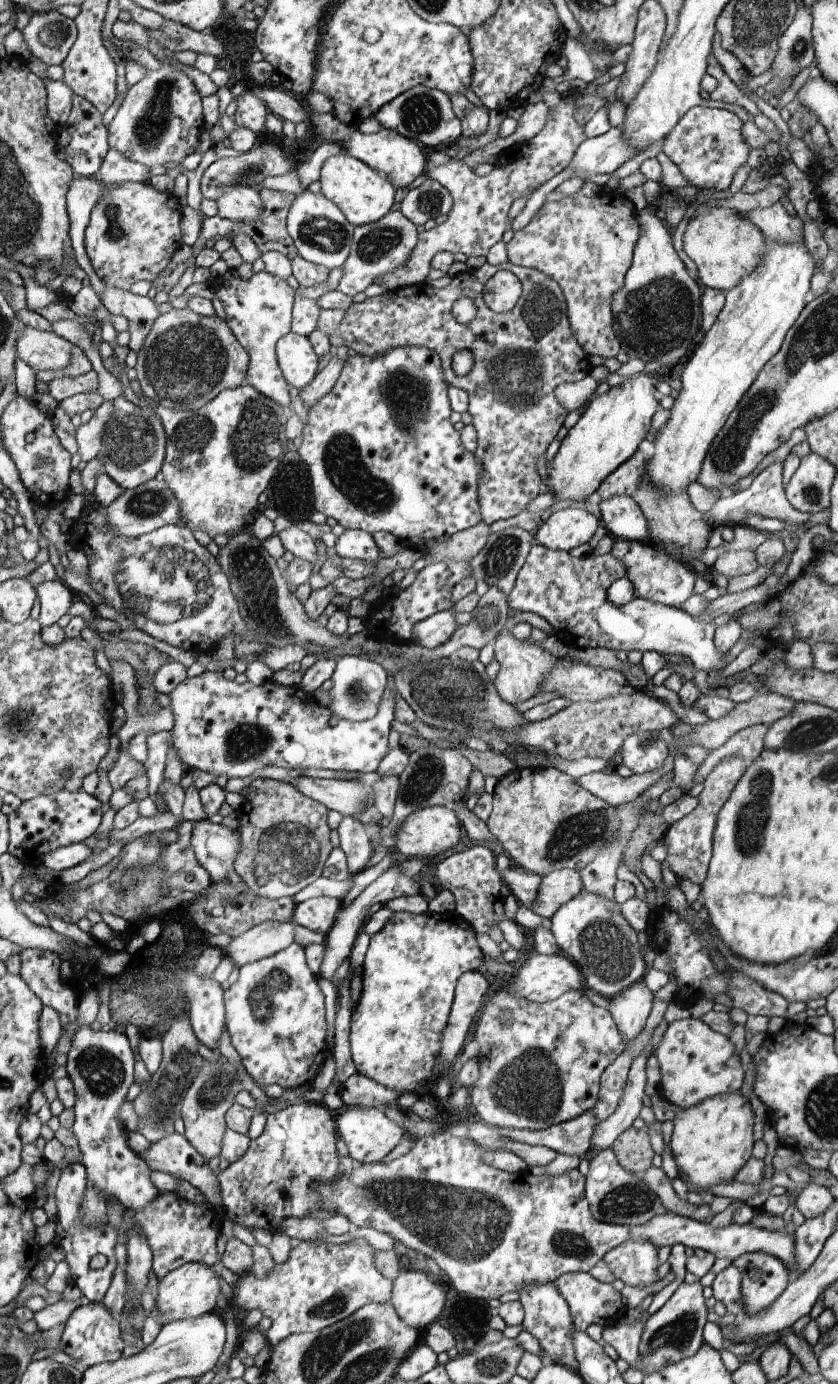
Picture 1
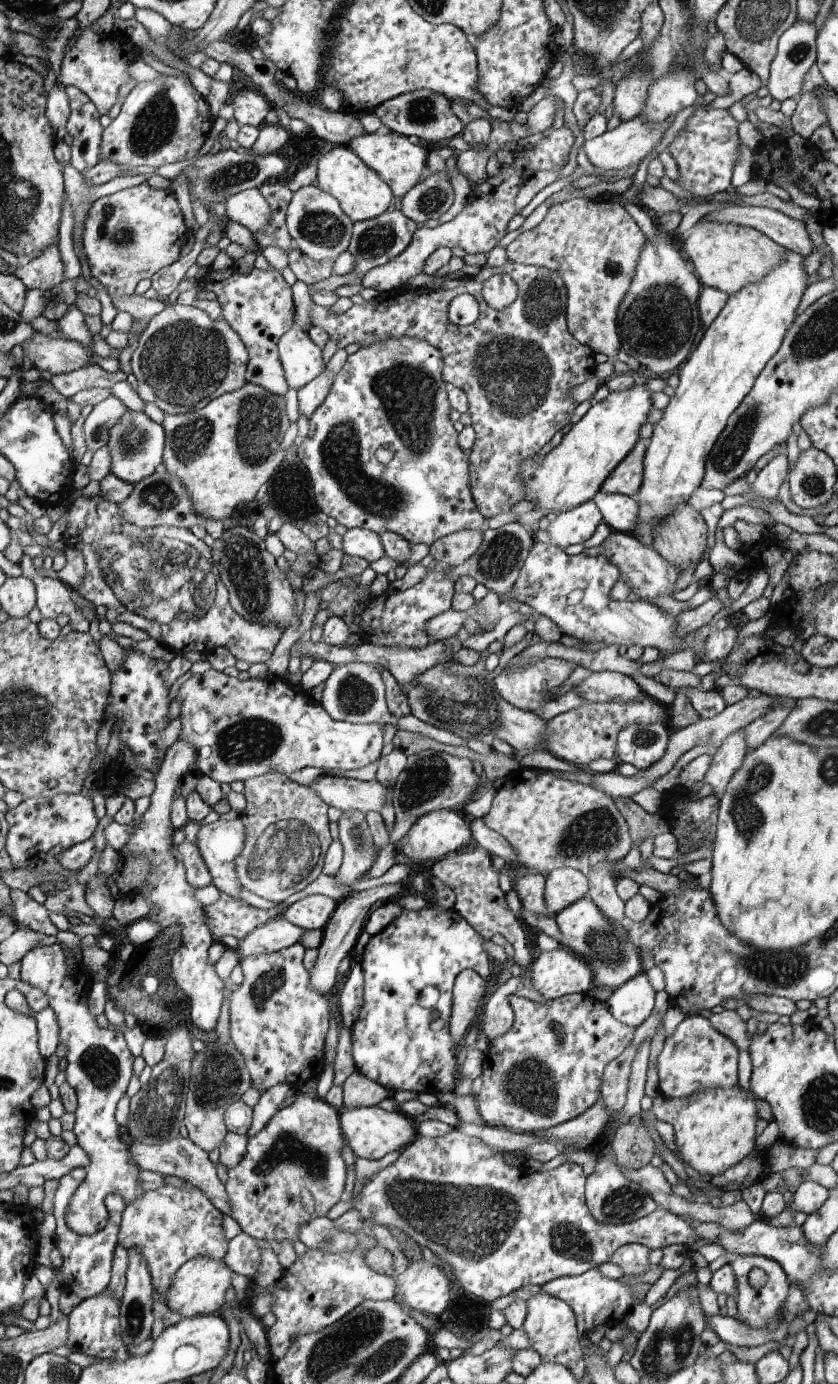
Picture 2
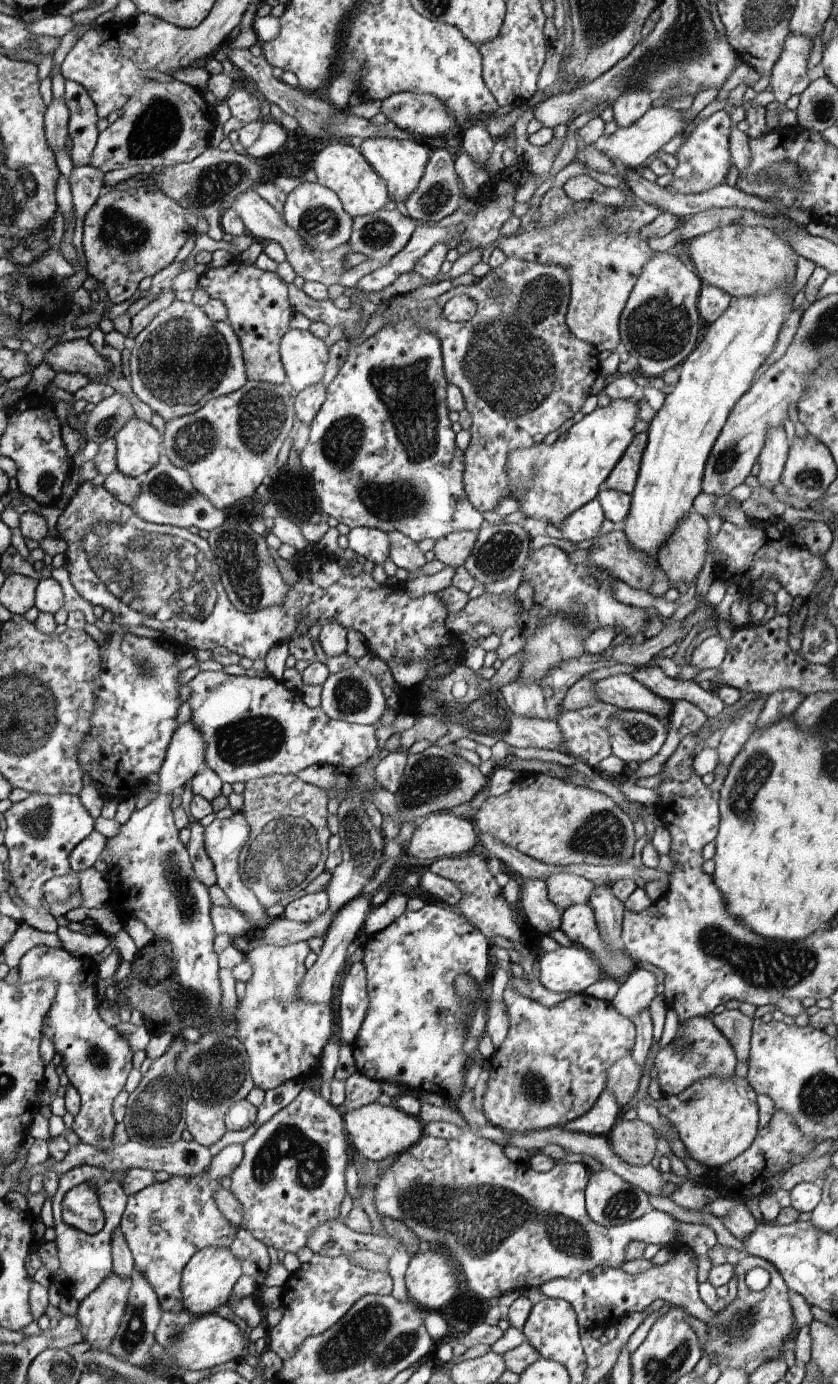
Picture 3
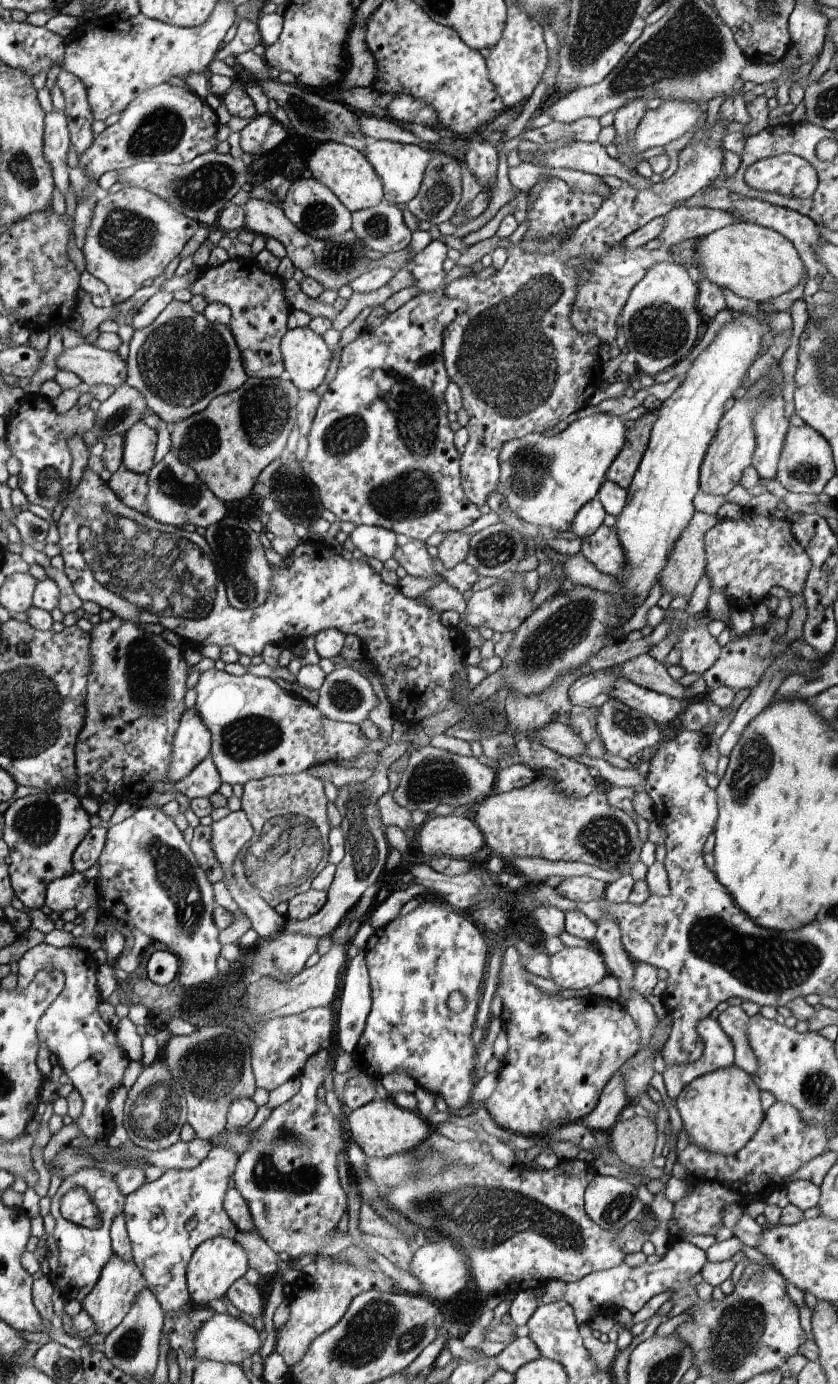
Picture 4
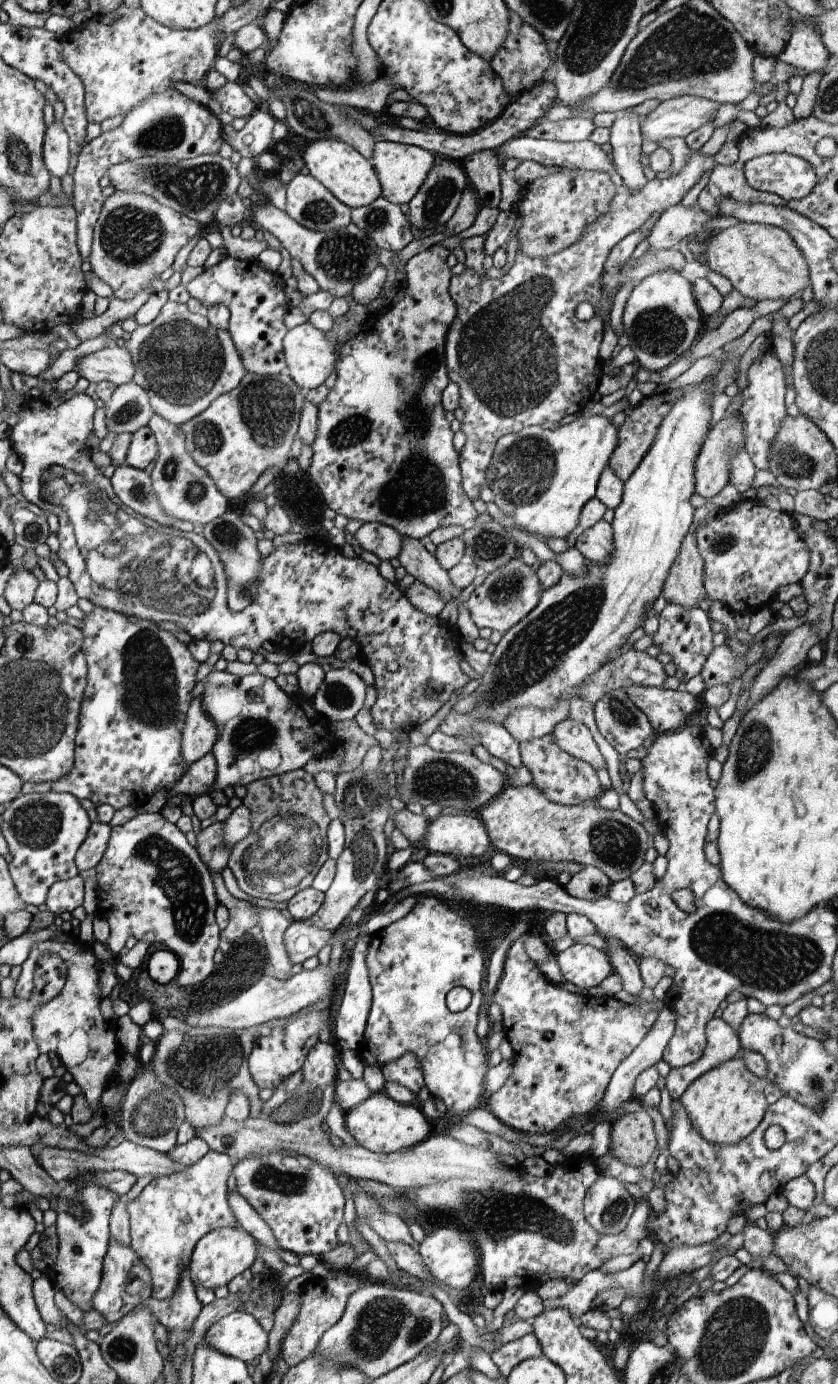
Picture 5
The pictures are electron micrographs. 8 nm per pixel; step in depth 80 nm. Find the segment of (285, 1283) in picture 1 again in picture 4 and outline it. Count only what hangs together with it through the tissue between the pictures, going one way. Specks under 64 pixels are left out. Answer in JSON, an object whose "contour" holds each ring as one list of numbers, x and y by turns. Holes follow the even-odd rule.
{"contour":[[316,1254,315,1274,302,1272,297,1280,287,1286,290,1298,290,1319,277,1331,275,1350,286,1364,291,1367,300,1363,307,1354,312,1342,329,1328,335,1327,340,1319,347,1314,352,1300,360,1293,378,1289,382,1292,392,1291,391,1278,382,1271,358,1270,358,1267,334,1257]]}

